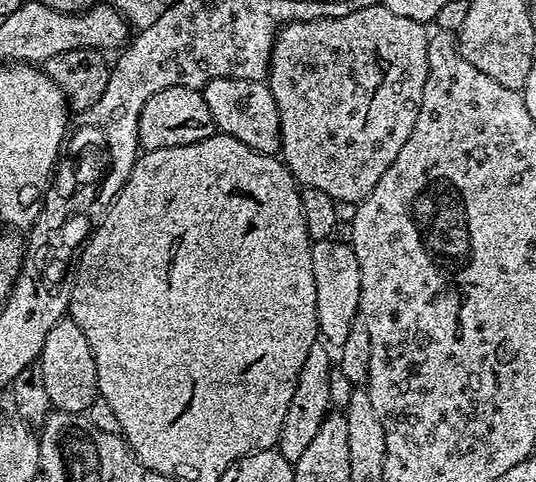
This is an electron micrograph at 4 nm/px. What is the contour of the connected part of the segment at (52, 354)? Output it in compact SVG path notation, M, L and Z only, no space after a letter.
M70 317L60 319L42 345L38 366L42 373L42 385L50 396L53 408L58 411L87 412L88 406L98 397L98 373L94 365L94 353L86 333Z

